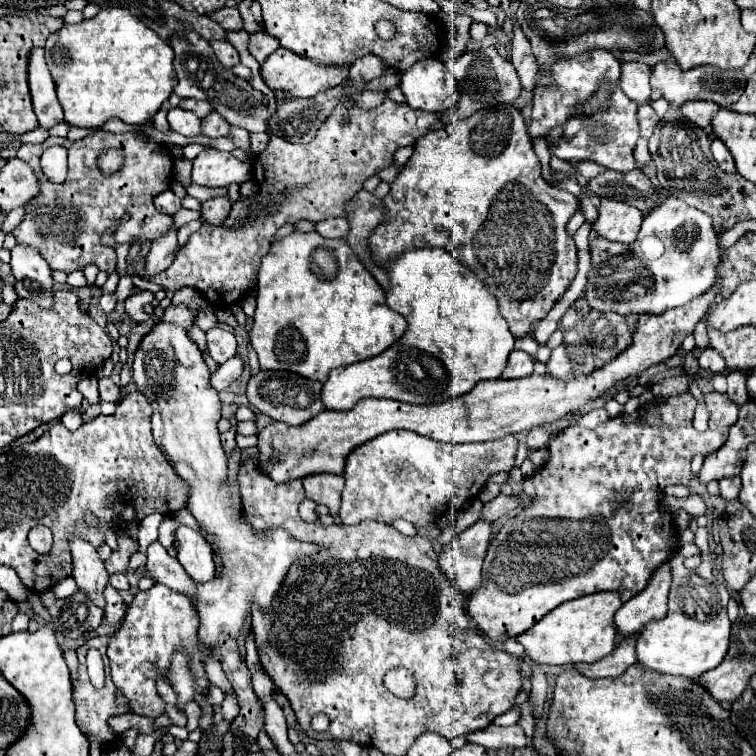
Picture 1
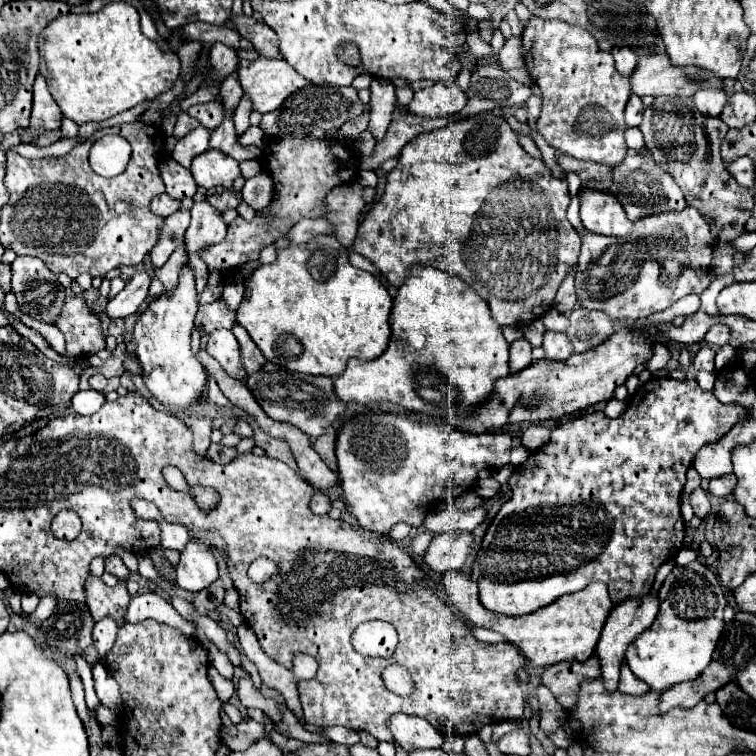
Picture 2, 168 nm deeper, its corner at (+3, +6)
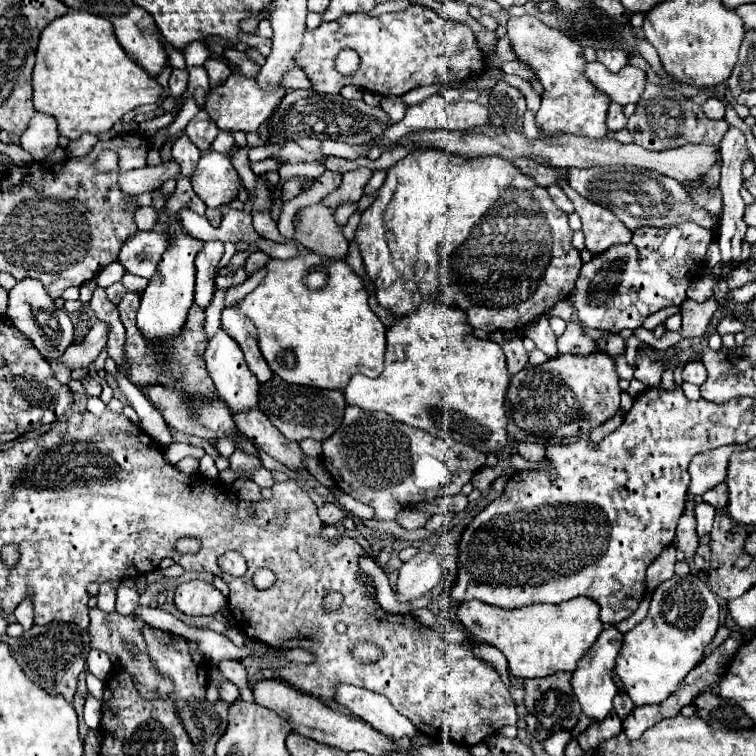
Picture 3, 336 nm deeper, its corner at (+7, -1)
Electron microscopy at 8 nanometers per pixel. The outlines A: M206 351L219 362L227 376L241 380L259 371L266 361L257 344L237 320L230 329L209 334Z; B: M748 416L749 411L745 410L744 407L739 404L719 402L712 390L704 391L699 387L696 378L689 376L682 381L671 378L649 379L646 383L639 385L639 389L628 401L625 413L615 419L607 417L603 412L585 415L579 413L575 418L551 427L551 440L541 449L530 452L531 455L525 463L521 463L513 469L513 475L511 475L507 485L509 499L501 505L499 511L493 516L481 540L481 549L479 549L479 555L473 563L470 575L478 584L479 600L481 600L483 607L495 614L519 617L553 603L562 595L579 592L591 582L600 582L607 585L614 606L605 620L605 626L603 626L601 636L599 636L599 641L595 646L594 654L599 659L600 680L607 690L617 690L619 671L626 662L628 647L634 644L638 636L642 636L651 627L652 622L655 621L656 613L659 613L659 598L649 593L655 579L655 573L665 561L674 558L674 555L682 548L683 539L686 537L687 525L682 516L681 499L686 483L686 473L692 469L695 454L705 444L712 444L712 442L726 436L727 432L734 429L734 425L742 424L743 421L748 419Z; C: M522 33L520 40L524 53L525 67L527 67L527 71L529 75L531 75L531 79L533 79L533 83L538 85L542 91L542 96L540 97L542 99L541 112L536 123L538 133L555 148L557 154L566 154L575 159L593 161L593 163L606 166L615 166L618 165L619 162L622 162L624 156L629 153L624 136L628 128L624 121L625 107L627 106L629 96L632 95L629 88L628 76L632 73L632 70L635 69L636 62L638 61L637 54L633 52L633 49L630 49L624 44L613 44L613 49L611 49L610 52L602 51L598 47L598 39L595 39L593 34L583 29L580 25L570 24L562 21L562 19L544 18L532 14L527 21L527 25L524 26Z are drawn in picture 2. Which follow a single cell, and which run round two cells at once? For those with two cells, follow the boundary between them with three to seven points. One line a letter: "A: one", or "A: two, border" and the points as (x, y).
A: two, border (231, 330), (240, 348), (242, 366), (248, 374)
B: two, border (649, 594), (647, 593), (642, 598), (634, 597), (627, 599), (614, 605)
C: two, border (610, 51), (614, 67), (627, 77)

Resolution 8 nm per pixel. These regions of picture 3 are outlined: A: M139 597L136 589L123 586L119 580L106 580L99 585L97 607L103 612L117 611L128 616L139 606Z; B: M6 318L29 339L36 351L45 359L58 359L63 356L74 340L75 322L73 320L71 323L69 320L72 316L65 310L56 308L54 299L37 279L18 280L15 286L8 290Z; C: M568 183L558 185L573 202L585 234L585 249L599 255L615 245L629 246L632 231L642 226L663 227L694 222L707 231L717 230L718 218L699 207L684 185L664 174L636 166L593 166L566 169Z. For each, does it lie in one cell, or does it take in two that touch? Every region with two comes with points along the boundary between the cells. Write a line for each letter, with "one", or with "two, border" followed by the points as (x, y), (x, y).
A: two, border (120, 583), (114, 600), (115, 610)
B: one
C: two, border (567, 183), (588, 199), (607, 207), (628, 229), (632, 230)

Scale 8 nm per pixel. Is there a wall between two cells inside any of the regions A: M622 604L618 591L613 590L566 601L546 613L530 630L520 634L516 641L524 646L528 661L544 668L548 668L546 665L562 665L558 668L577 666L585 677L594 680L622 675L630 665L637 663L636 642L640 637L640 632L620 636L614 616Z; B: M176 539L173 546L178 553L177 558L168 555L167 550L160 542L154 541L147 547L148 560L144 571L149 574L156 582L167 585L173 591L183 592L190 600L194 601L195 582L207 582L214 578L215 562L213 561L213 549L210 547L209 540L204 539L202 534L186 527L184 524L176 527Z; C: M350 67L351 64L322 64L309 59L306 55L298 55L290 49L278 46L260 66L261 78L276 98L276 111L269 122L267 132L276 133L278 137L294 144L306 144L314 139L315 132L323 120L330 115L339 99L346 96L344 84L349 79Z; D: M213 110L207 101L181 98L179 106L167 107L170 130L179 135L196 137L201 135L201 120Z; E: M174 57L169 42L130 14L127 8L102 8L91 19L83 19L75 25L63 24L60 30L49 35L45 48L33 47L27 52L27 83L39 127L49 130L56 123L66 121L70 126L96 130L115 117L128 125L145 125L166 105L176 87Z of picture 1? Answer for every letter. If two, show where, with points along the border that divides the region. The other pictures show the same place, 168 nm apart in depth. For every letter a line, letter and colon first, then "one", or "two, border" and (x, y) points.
A: two, border (622, 637), (611, 653), (597, 661), (582, 662), (577, 666)
B: two, border (177, 558), (180, 566), (194, 582)
C: two, border (343, 85), (339, 83), (325, 91), (308, 97), (289, 95), (280, 89), (272, 90)
D: two, border (179, 106), (181, 105), (190, 110), (200, 120)
E: two, border (45, 48), (44, 60), (53, 79), (56, 98), (61, 106), (65, 120)

